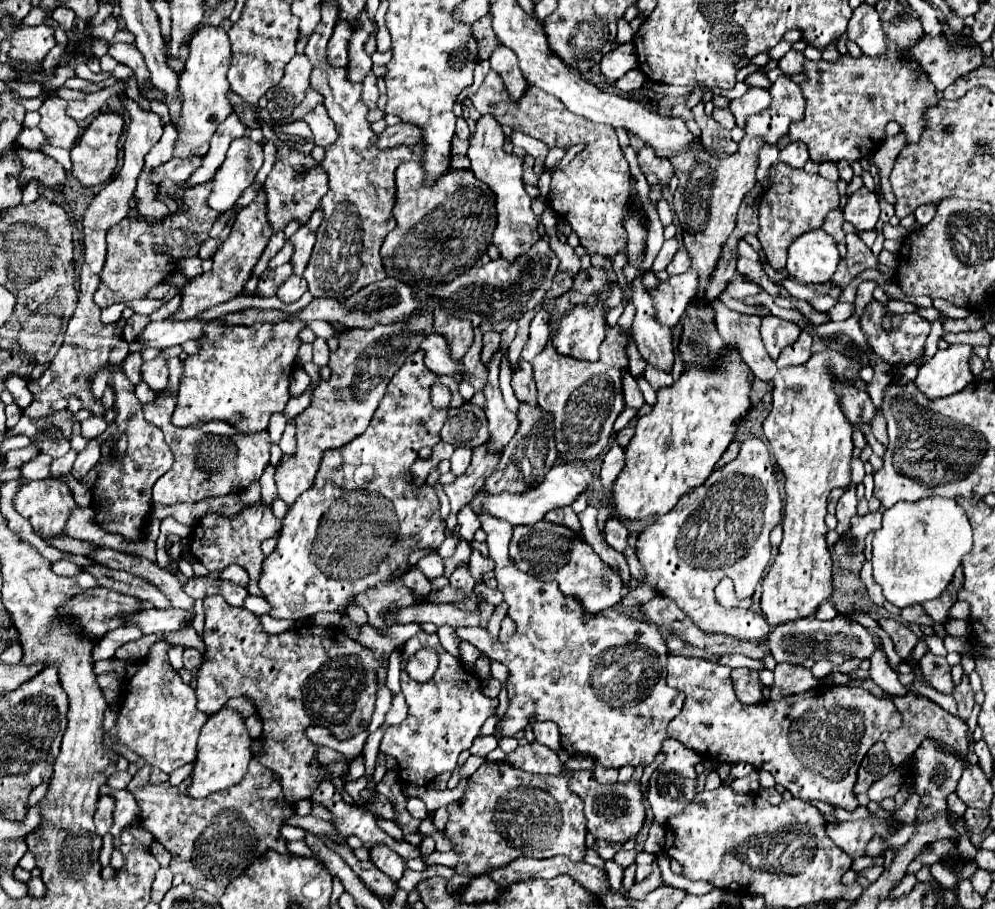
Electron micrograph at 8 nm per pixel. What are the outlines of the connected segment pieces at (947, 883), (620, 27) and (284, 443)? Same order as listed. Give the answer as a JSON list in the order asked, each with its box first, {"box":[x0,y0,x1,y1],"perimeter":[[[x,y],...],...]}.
[{"box":[930,861,958,889],"perimeter":[[[938,861],[930,866],[932,876],[940,882],[943,887],[951,889],[957,884],[958,878],[954,868],[949,867],[943,861]]]},{"box":[616,17,634,45],"perimeter":[[[623,17],[618,19],[616,35],[616,43],[618,45],[631,43],[633,41],[634,33],[630,24],[627,23]]]},{"box":[279,421,296,454],"perimeter":[[[294,421],[292,423],[287,423],[284,433],[279,441],[279,446],[283,454],[294,454],[296,450],[296,425]]]}]

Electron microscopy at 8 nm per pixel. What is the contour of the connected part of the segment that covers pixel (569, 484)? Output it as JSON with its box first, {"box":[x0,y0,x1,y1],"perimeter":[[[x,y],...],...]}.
{"box":[482,463,592,527],"perimeter":[[[556,463],[546,473],[544,481],[540,485],[536,485],[534,489],[528,489],[524,493],[502,491],[498,495],[488,495],[486,501],[482,501],[482,511],[490,513],[492,517],[498,517],[502,521],[510,521],[512,527],[516,527],[516,525],[534,525],[538,521],[542,521],[548,511],[572,505],[576,501],[576,497],[586,491],[590,481],[592,481],[592,473],[590,473],[588,465],[562,465],[562,463]]]}

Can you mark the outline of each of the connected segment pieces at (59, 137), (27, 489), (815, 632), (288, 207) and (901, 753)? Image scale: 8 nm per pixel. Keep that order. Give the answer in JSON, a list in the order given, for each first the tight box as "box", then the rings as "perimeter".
[{"box":[38,97,78,151],"perimeter":[[[50,97],[44,101],[38,113],[42,117],[38,127],[46,135],[48,143],[52,147],[62,147],[70,151],[78,139],[78,125],[74,119],[66,115],[66,101],[58,97]]]},{"box":[12,477,76,539],"perimeter":[[[20,477],[20,489],[16,491],[12,503],[14,503],[14,509],[30,521],[30,525],[42,539],[52,539],[56,535],[62,535],[62,529],[64,529],[70,513],[76,507],[76,501],[70,493],[70,489],[66,487],[66,483],[62,483],[60,479],[54,479],[54,477],[40,479],[40,481],[28,481],[28,479]]]},{"box":[766,615,874,665],"perimeter":[[[836,615],[832,621],[798,619],[798,621],[782,623],[782,625],[774,627],[774,631],[770,633],[766,645],[770,647],[770,653],[772,653],[772,657],[778,663],[786,661],[786,663],[798,663],[798,665],[802,665],[810,657],[814,661],[828,659],[832,663],[844,663],[850,657],[870,659],[870,655],[874,651],[874,637],[858,621],[854,621],[854,619],[846,617],[846,615]]]},{"box":[264,133,326,233],"perimeter":[[[276,133],[270,135],[270,141],[276,145],[276,161],[264,181],[266,217],[270,221],[272,231],[278,233],[290,221],[296,221],[300,225],[306,225],[306,221],[310,221],[310,215],[318,209],[320,199],[326,195],[326,171],[310,155],[304,155],[296,147],[290,147],[288,143],[280,141]]]},{"box":[886,693,968,773],"perimeter":[[[908,693],[906,697],[894,697],[892,701],[894,701],[896,709],[904,717],[902,727],[896,729],[894,733],[890,733],[890,737],[886,741],[886,749],[890,753],[894,769],[904,769],[904,773],[908,773],[908,761],[912,761],[916,749],[920,747],[920,743],[924,739],[932,739],[938,747],[942,747],[942,749],[946,749],[946,751],[950,751],[950,753],[966,759],[966,753],[968,753],[966,729],[968,729],[968,725],[962,719],[946,713],[942,707],[938,707],[936,703],[932,703],[930,699],[926,699],[922,695],[914,697],[912,693]]]}]

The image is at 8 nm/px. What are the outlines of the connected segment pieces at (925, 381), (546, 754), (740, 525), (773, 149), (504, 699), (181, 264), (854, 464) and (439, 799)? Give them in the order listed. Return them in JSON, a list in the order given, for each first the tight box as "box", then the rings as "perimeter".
[{"box":[914,345,974,401],"perimeter":[[[950,345],[946,351],[936,353],[930,361],[918,367],[914,385],[930,401],[962,391],[968,383],[974,381],[974,375],[968,369],[970,355],[970,345]]]},{"box":[506,743,566,775],"perimeter":[[[528,743],[524,747],[516,747],[506,761],[522,771],[528,773],[544,773],[544,775],[558,775],[566,771],[566,765],[558,759],[558,755],[540,743]]]},{"box":[636,443,782,641],"perimeter":[[[742,443],[740,455],[738,455],[734,461],[730,461],[730,463],[724,465],[722,469],[714,471],[714,473],[706,479],[704,485],[700,485],[700,487],[692,489],[688,495],[684,495],[670,513],[662,515],[662,517],[656,517],[654,523],[650,523],[650,525],[646,527],[646,531],[638,537],[636,549],[638,549],[638,559],[640,559],[642,567],[644,567],[644,571],[646,571],[646,583],[650,583],[660,595],[670,597],[672,601],[676,601],[676,605],[678,605],[704,633],[722,633],[722,635],[730,635],[730,637],[736,637],[736,639],[742,639],[742,641],[762,641],[762,639],[770,633],[770,625],[766,623],[766,619],[764,619],[762,615],[756,615],[754,611],[748,611],[748,609],[724,609],[724,607],[720,607],[720,605],[716,603],[716,599],[714,599],[714,587],[718,585],[720,579],[730,577],[732,583],[734,583],[734,591],[736,591],[736,597],[738,597],[738,599],[752,597],[756,585],[758,585],[758,583],[762,581],[762,577],[764,577],[764,569],[770,565],[770,557],[772,557],[772,547],[770,547],[770,539],[768,539],[768,537],[770,537],[770,531],[772,531],[780,521],[782,521],[782,497],[780,497],[780,491],[778,491],[778,481],[776,481],[776,475],[774,475],[774,459],[772,459],[772,455],[770,455],[770,451],[768,451],[768,445],[744,445],[744,443]]]},{"box":[758,144,780,183],"perimeter":[[[767,144],[759,150],[760,165],[758,165],[758,173],[760,173],[760,179],[758,179],[758,183],[764,183],[764,181],[770,179],[768,167],[772,167],[778,161],[778,153],[780,153],[780,149],[776,145]]]},{"box":[496,685,508,731],"perimeter":[[[502,685],[498,695],[498,701],[499,705],[496,710],[496,715],[498,715],[498,723],[496,723],[496,731],[498,731],[498,727],[500,727],[500,721],[502,721],[502,717],[506,715],[506,709],[508,709],[508,695],[506,685]]]},{"box":[174,257,202,279],"perimeter":[[[184,257],[182,261],[176,261],[174,267],[176,267],[176,271],[180,271],[180,273],[184,273],[188,279],[192,279],[192,277],[196,277],[196,275],[202,273],[200,263],[202,263],[200,257]]]},{"box":[850,457,864,485],"perimeter":[[[858,457],[858,459],[852,459],[850,461],[850,467],[852,467],[852,483],[854,485],[860,485],[862,479],[864,479],[864,461]]]},{"box":[404,779,468,819],"perimeter":[[[464,779],[462,783],[458,783],[456,789],[446,789],[446,791],[436,791],[432,787],[412,787],[412,785],[404,785],[404,793],[408,797],[420,797],[424,803],[426,803],[426,809],[428,809],[428,819],[434,817],[434,813],[440,809],[440,807],[446,807],[450,805],[452,801],[456,801],[462,791],[466,789],[466,783],[468,779]]]}]

